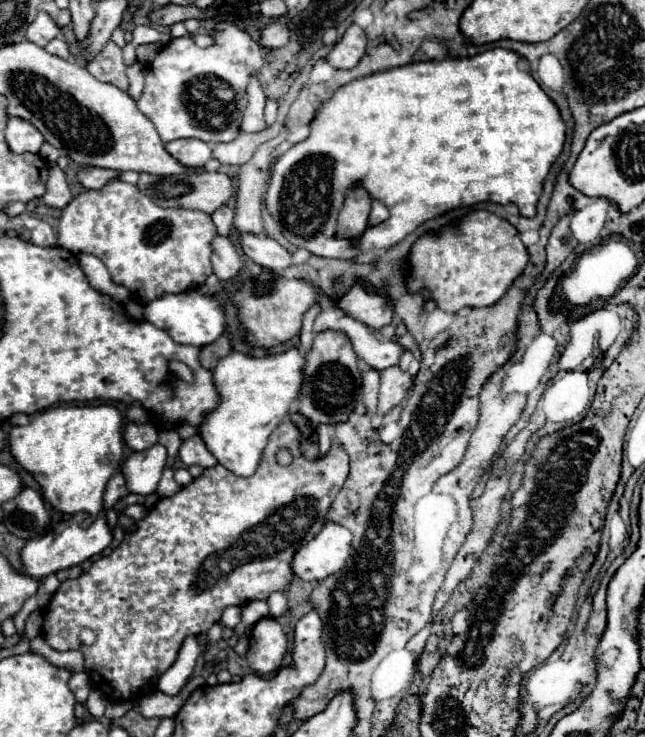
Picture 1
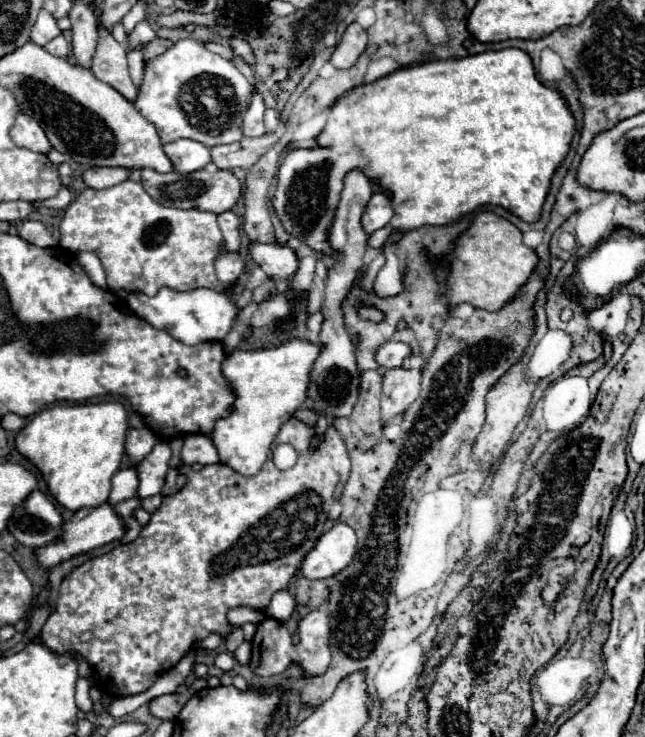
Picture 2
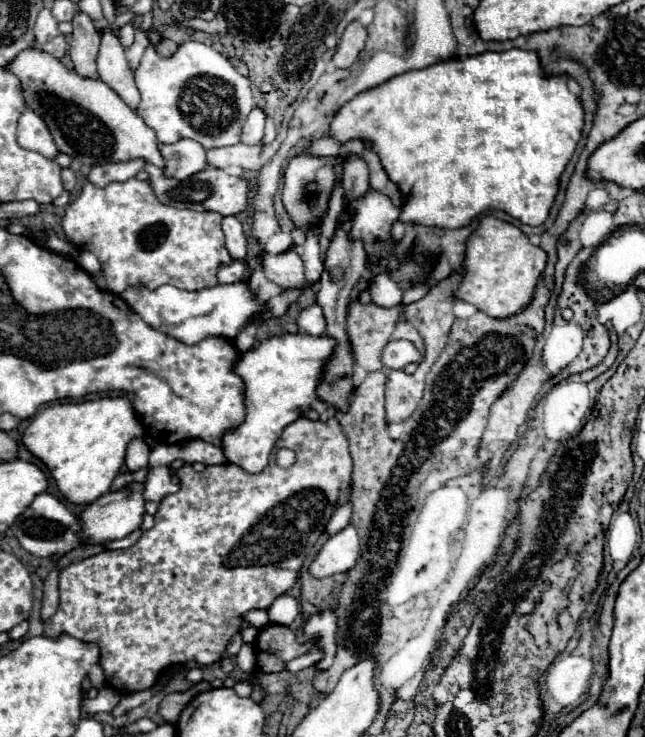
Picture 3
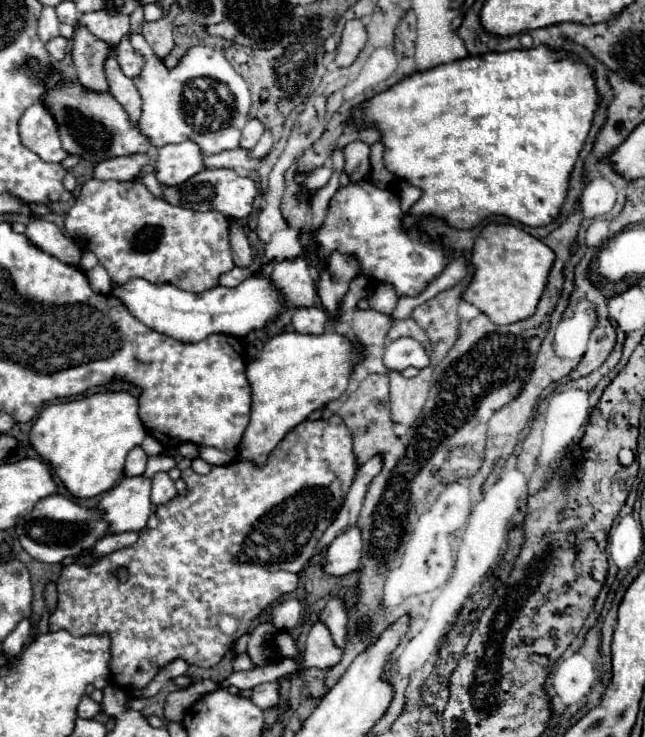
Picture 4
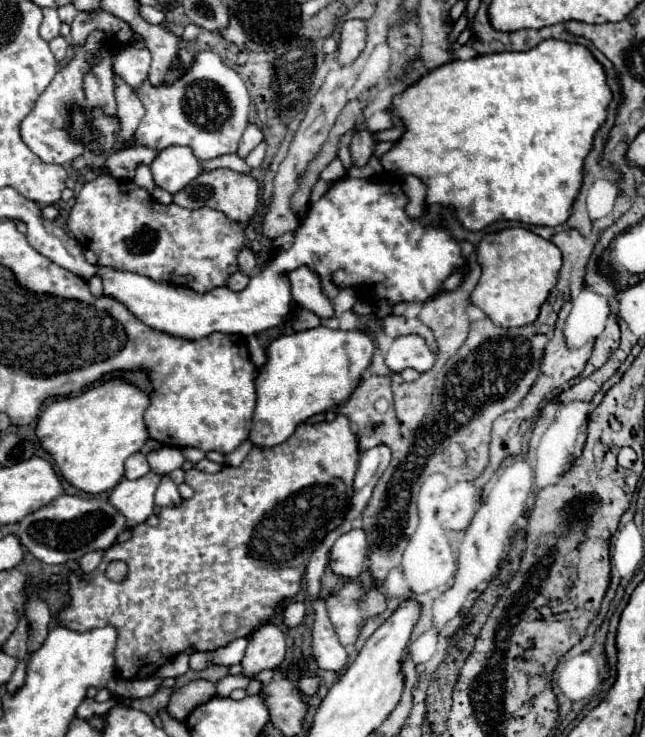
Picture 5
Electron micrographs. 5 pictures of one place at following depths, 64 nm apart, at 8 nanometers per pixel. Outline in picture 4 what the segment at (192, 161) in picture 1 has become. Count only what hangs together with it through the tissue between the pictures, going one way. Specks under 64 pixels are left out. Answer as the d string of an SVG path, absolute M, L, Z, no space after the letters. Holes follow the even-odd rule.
M196 142L166 144L156 152L156 178L166 186L178 186L204 170L204 156Z

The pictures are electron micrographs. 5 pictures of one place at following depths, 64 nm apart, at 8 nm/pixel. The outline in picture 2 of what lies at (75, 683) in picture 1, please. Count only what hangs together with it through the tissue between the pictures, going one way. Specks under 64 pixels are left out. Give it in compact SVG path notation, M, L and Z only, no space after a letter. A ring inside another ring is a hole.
M79 677L76 682L76 704L86 713L93 711L93 704L89 696L91 682L87 678Z

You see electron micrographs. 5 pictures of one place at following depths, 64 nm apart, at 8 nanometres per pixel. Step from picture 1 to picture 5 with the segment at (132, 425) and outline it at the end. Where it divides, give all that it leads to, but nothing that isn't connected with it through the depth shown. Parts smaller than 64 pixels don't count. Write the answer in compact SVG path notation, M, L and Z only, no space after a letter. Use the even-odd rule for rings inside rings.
M136 452L134 456L130 456L126 460L126 474L132 474L132 480L148 474L150 468L148 468L148 462L146 462L146 456L142 452Z

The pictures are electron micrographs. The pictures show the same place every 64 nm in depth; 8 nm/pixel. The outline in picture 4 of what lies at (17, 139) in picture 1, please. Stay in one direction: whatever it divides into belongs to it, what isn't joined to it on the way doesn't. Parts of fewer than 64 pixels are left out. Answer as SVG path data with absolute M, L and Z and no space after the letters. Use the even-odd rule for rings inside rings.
M42 102L30 106L20 118L20 140L46 162L62 162L68 156L60 146L56 124Z

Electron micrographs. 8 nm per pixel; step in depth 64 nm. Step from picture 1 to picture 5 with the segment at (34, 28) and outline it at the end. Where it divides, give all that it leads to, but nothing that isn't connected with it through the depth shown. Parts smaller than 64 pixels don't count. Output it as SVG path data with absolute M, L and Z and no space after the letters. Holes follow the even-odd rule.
M44 8L44 20L40 24L40 36L50 42L60 34L60 18L54 8Z

